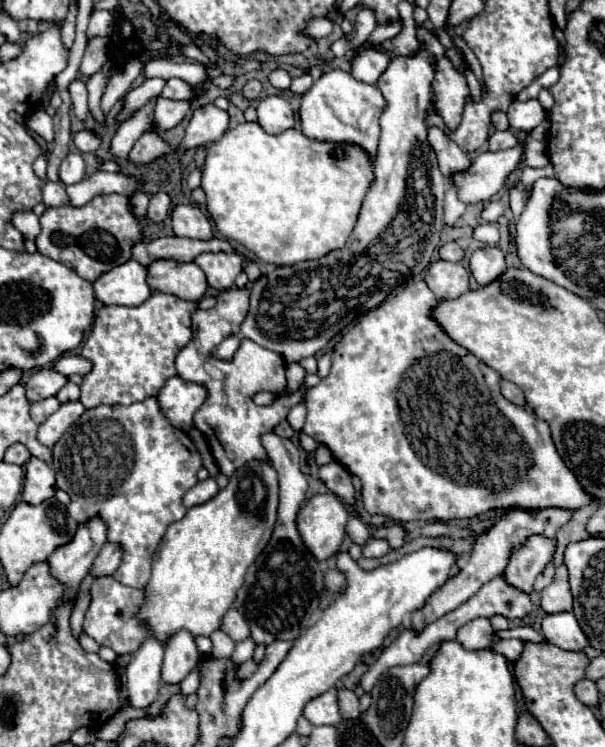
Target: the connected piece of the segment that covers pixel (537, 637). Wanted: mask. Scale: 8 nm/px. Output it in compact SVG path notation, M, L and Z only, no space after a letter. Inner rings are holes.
M519 626L519 628L497 630L495 636L499 636L499 638L519 638L519 640L531 640L531 642L541 642L541 640L543 640L541 632L535 632L531 626Z

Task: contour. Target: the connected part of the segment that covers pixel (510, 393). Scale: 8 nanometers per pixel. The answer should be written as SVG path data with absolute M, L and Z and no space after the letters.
M501 380L501 394L503 394L509 402L513 402L513 404L517 404L517 406L525 406L523 390L521 390L517 384L513 384L513 382L509 382L509 380Z

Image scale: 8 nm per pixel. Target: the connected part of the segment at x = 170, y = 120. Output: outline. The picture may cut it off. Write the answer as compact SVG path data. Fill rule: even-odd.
M158 96L155 104L155 126L159 130L169 130L177 126L183 120L189 106L189 102L168 102L168 99Z

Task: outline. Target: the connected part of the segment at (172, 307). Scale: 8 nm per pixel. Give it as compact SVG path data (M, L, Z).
M155 292L139 306L103 306L95 312L91 332L83 344L81 356L91 360L93 368L83 376L81 404L95 408L99 404L141 402L157 396L165 380L177 374L175 354L191 340L193 302Z

